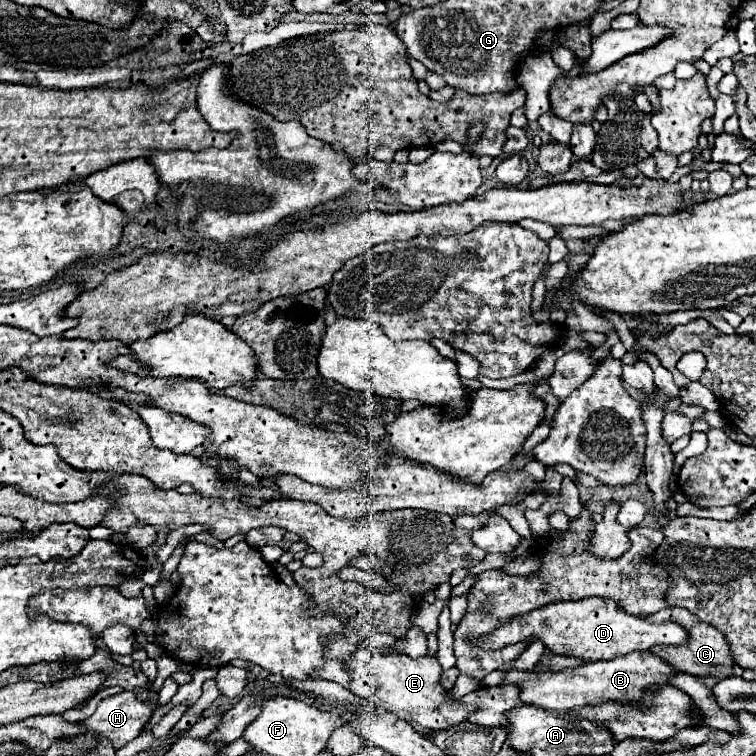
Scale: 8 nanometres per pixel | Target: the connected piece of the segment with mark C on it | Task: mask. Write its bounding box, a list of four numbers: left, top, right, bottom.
[645,607,735,677]

